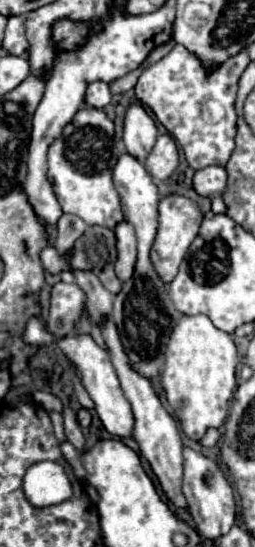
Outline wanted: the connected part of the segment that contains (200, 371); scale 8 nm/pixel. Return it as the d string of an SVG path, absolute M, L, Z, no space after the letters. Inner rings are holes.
M202 314L180 318L180 322L176 324L170 336L170 344L166 348L166 366L162 370L162 386L166 392L166 400L170 408L174 410L174 414L178 416L182 430L186 432L188 438L200 440L208 428L220 428L224 424L228 416L228 404L236 390L236 380L234 380L236 364L238 364L238 352L230 334L214 328L210 318Z

